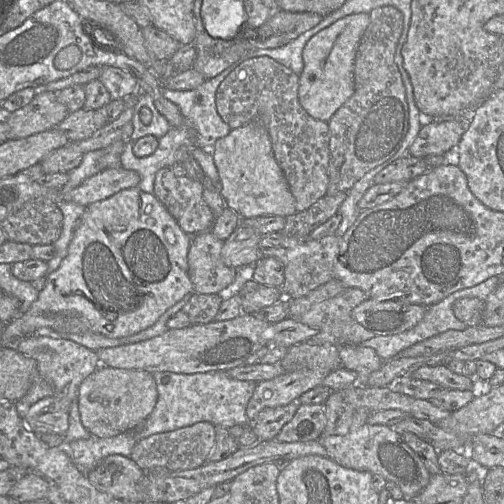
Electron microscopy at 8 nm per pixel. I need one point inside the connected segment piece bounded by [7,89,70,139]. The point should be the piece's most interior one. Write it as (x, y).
(44, 112)

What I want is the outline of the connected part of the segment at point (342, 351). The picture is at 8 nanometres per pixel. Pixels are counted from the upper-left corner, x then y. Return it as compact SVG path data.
M362 345L338 346L338 353L342 367L357 375L354 387L369 387L370 375L378 371L383 363L374 349Z

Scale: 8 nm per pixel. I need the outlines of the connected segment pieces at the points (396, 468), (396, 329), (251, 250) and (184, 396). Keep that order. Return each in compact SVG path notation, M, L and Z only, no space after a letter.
M355 409L354 424L347 434L324 436L320 442L326 449L326 457L345 468L380 475L386 481L395 483L403 493L405 500L413 500L427 486L431 473L424 460L403 441L398 432L386 425L368 424L369 415L370 412L365 409Z
M368 298L352 310L352 317L375 335L403 333L417 325L427 307L399 299Z
M238 226L223 243L221 256L224 263L234 269L240 269L261 258L259 240L262 235L251 228Z
M174 372L152 373L157 387L157 403L151 414L138 427L127 431L136 438L170 432L198 422L209 422L228 430L235 425L249 425L246 408L256 383L233 379L226 372L181 374Z

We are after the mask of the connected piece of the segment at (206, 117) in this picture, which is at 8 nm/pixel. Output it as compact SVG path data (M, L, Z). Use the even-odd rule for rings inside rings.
M242 61L235 62L219 75L212 79L205 80L202 85L194 90L169 90L162 87L162 97L177 105L185 119L185 125L181 128L174 128L169 124L168 120L156 109L154 99L150 95L145 93L139 93L137 95L134 100L134 112L131 121L133 130L130 134L130 141L127 142L121 155L121 164L123 168L136 171L139 174L140 182L138 187L142 191L149 194L154 193L156 173L161 168L171 167L174 164L177 164L173 153L179 146L186 145L190 148L201 148L204 151L211 151L218 139L227 136L231 132L232 128L223 121L217 112L215 99L220 83L241 62ZM142 108L148 108L152 113L152 120L149 124L144 124L140 118ZM147 135L152 135L158 139L158 147L153 154L139 158L132 151L131 141L135 141Z

